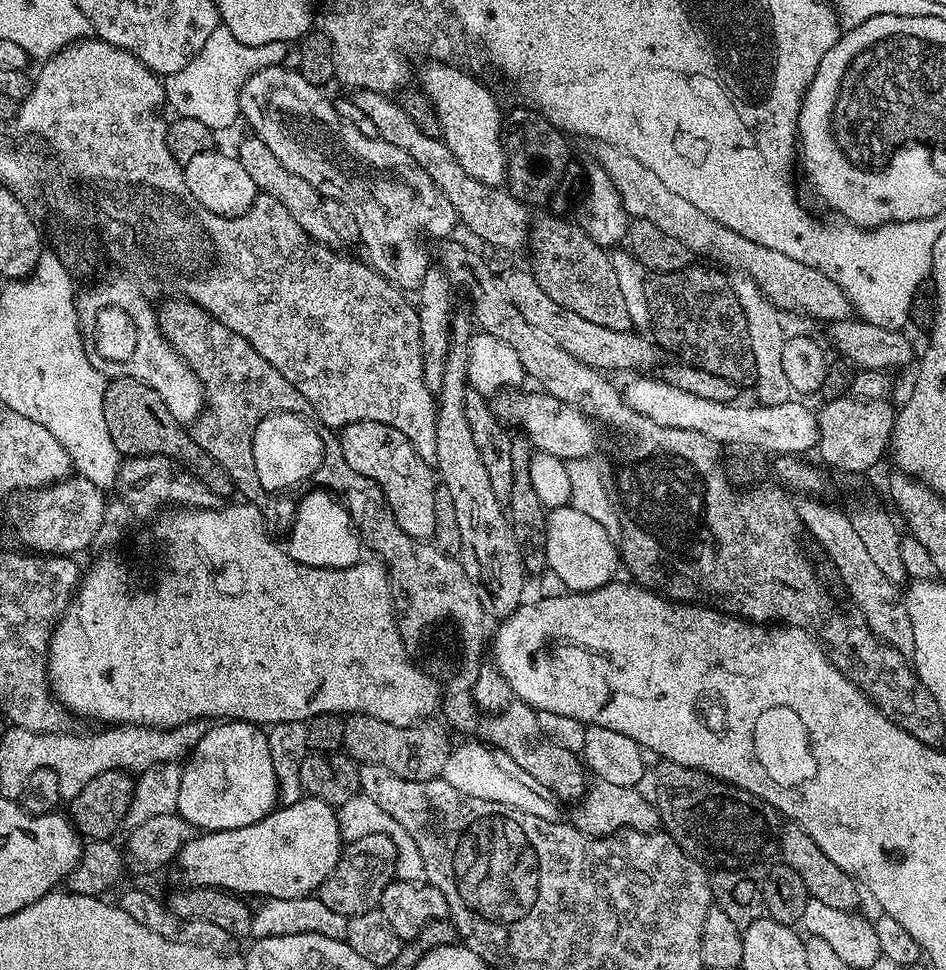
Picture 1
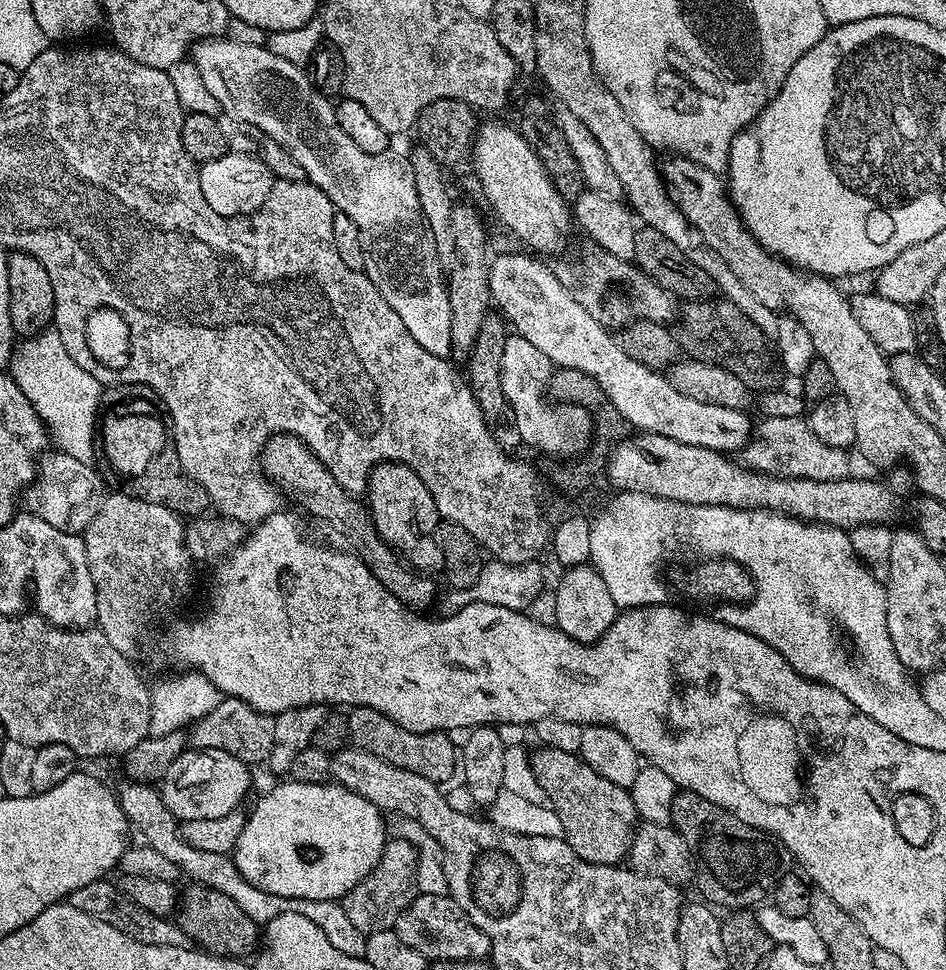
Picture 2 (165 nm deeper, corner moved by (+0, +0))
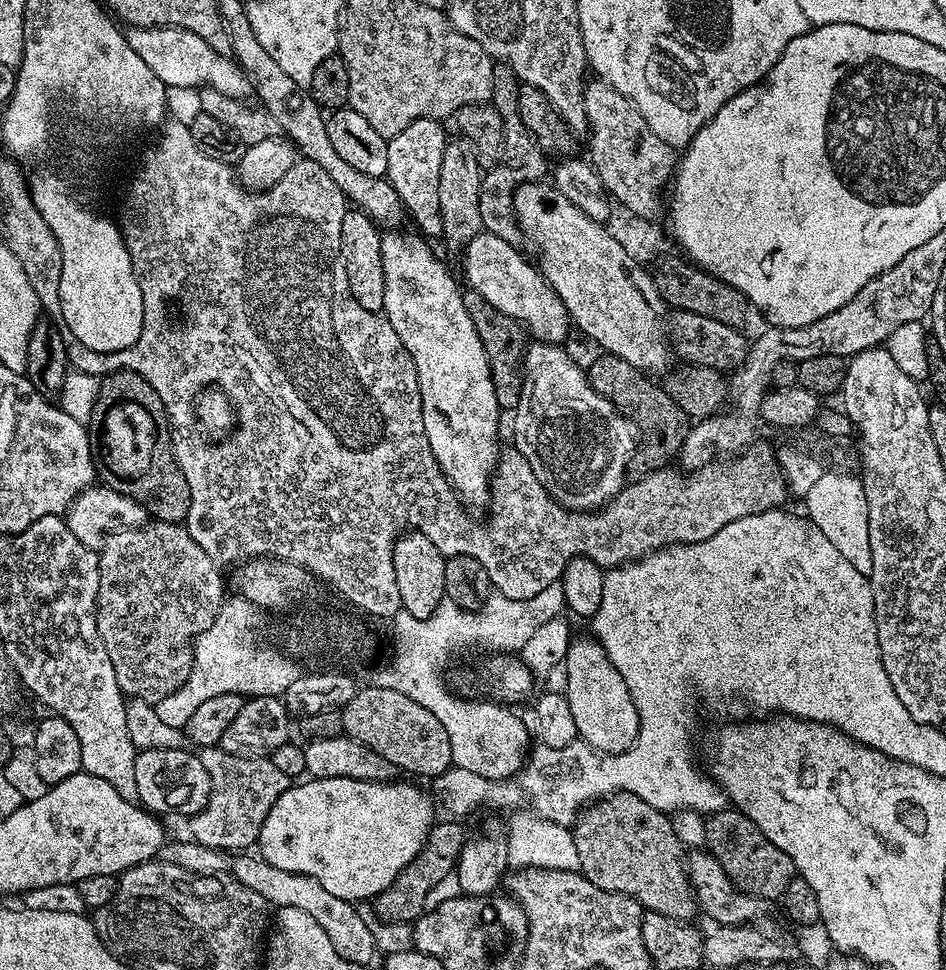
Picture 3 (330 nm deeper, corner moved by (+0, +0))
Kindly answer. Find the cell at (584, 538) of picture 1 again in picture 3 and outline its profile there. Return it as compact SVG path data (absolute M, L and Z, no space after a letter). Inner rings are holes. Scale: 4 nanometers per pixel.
M595 638L587 639L573 639L566 650L562 663L565 672L562 691L570 702L574 722L578 725L578 737L583 743L605 754L624 752L638 738L638 710L634 698L630 698L630 690L626 690L626 682L622 682L622 674L614 670L614 662L610 662L606 650L602 650Z

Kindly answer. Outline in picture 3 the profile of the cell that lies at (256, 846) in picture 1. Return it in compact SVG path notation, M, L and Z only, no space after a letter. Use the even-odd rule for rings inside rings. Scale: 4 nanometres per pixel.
M308 778L293 783L281 794L278 802L274 802L266 822L262 824L259 855L270 862L270 866L278 866L278 870L301 872L322 882L322 886L337 898L353 902L371 901L382 894L398 874L410 866L410 862L414 862L416 855L424 849L437 819L437 805L431 795L428 797L426 793L419 792L412 784L396 783L366 782L354 778Z

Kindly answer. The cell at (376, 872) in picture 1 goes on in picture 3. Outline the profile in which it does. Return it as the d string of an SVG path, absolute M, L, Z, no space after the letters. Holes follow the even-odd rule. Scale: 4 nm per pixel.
M448 822L452 824L435 823L428 835L428 841L424 843L424 849L414 858L414 862L410 862L410 866L406 866L406 870L402 870L402 874L398 874L398 878L390 884L390 886L378 894L374 898L374 907L376 915L381 921L390 923L404 923L411 925L419 916L426 911L426 894L430 894L430 890L434 890L434 886L438 886L438 882L442 882L446 877L453 875L456 863L460 860L460 852L464 849L466 843L466 835L464 836L463 823Z

